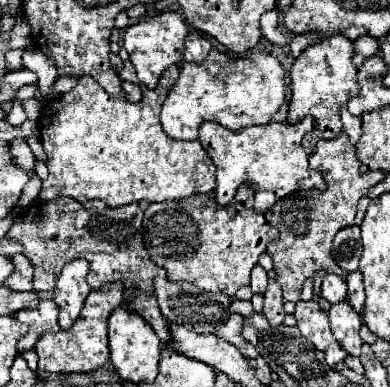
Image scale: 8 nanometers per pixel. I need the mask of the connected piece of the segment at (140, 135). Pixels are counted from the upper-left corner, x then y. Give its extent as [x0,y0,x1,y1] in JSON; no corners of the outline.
[39,61,216,207]

